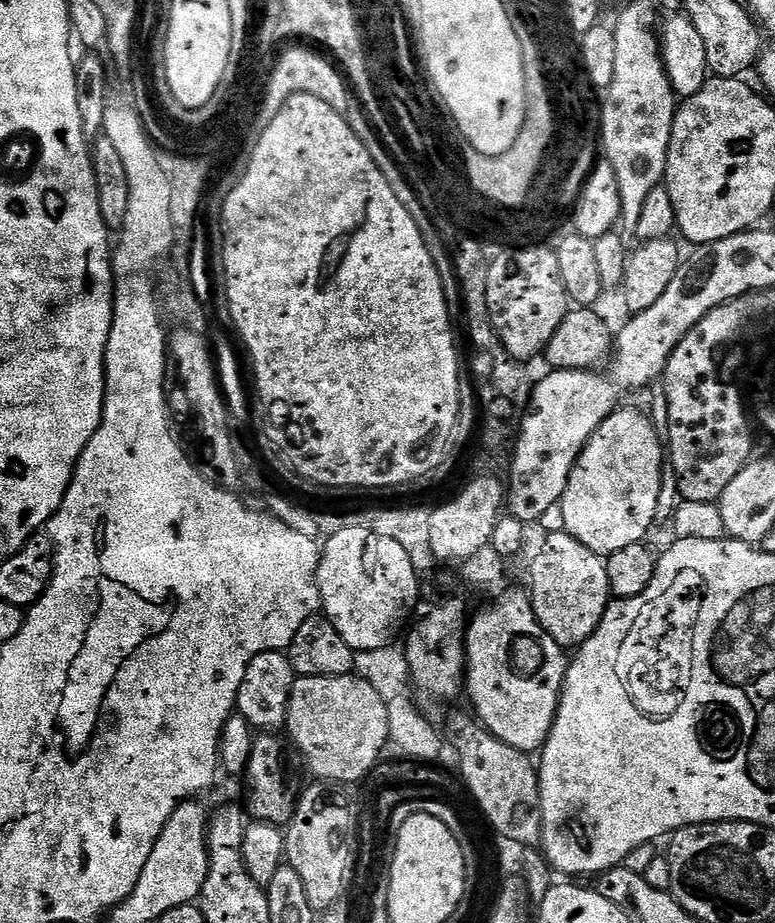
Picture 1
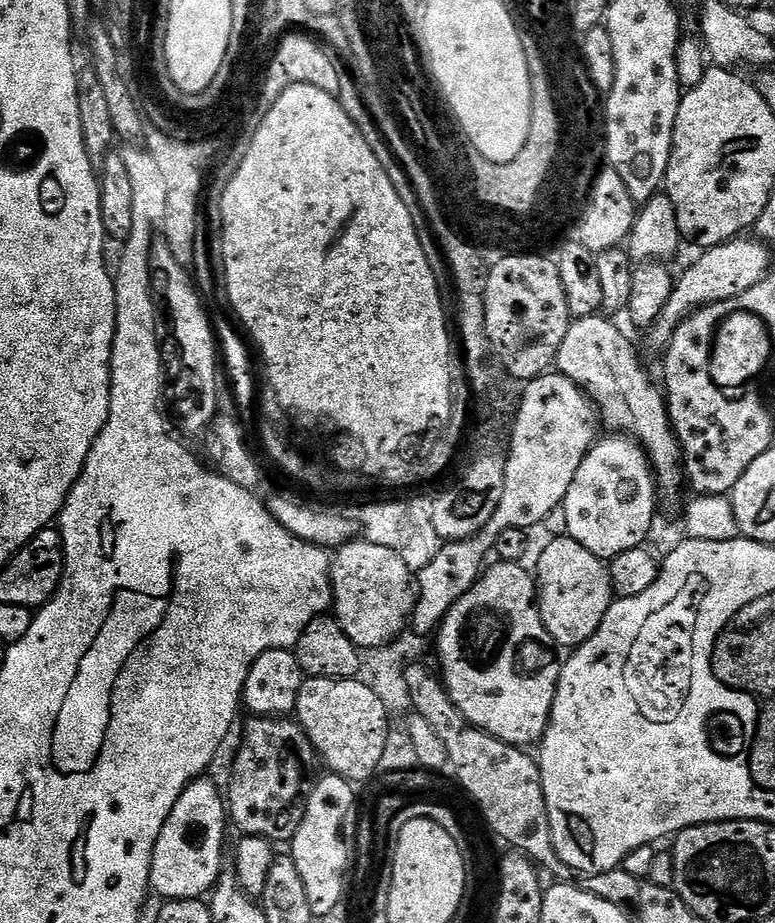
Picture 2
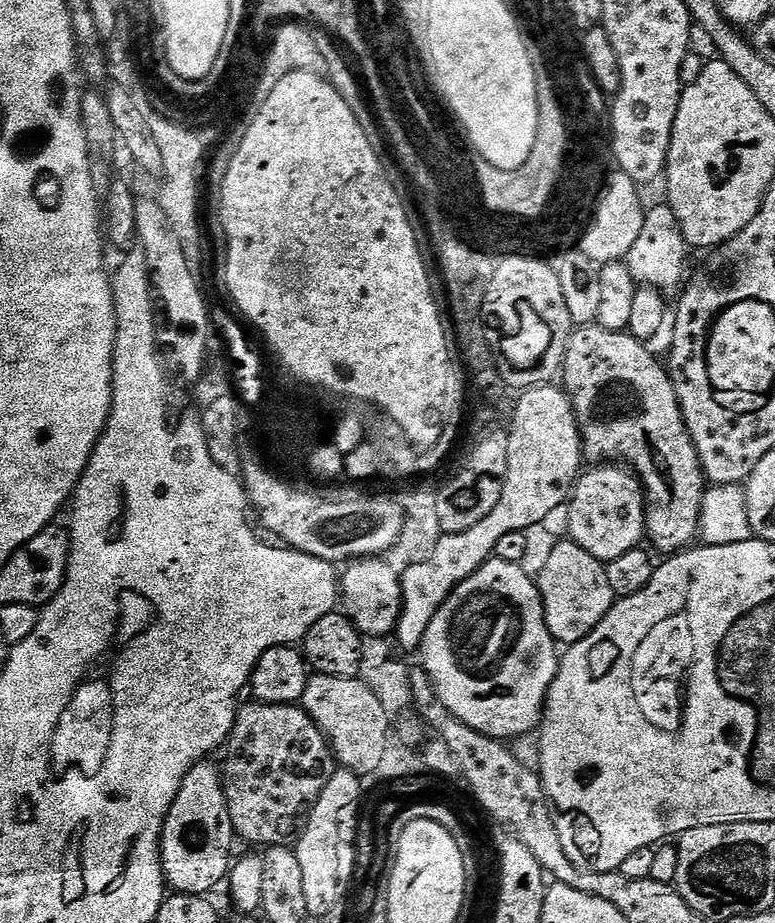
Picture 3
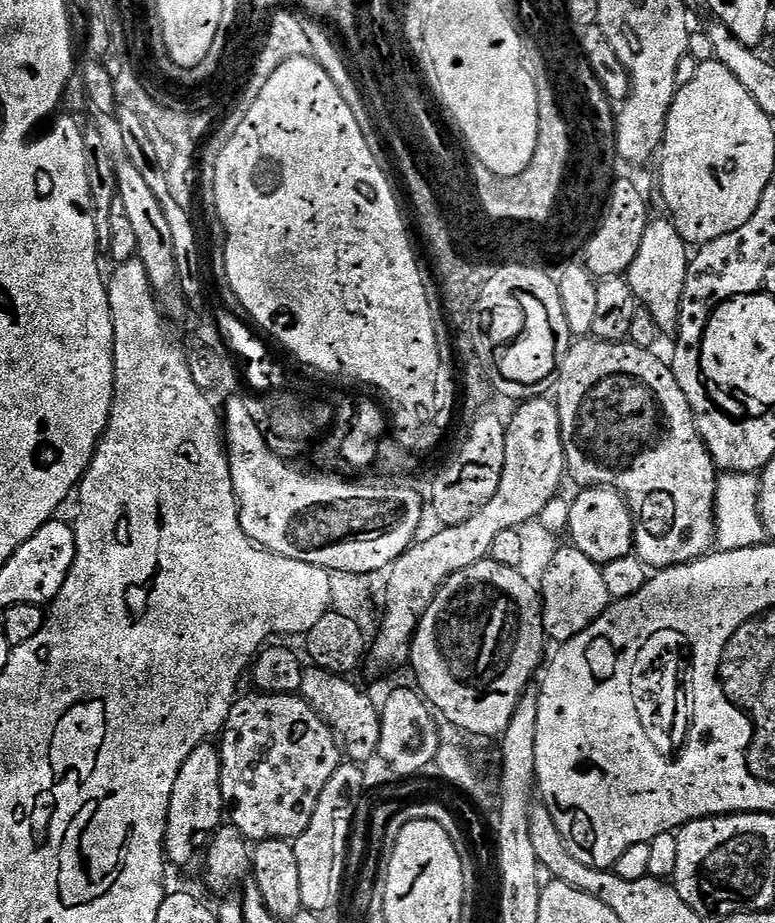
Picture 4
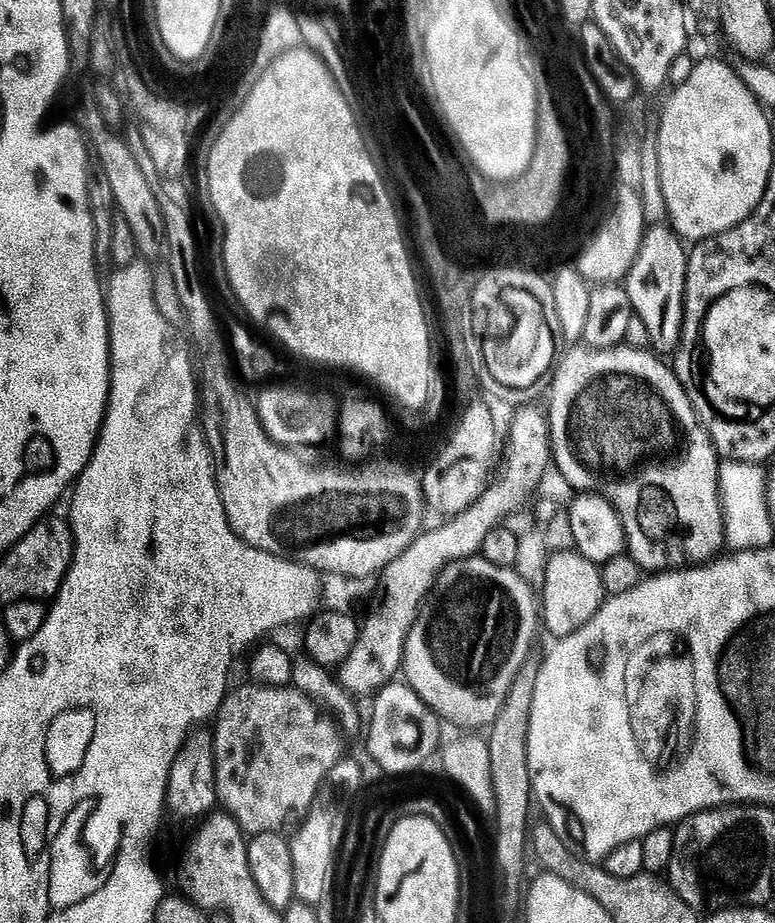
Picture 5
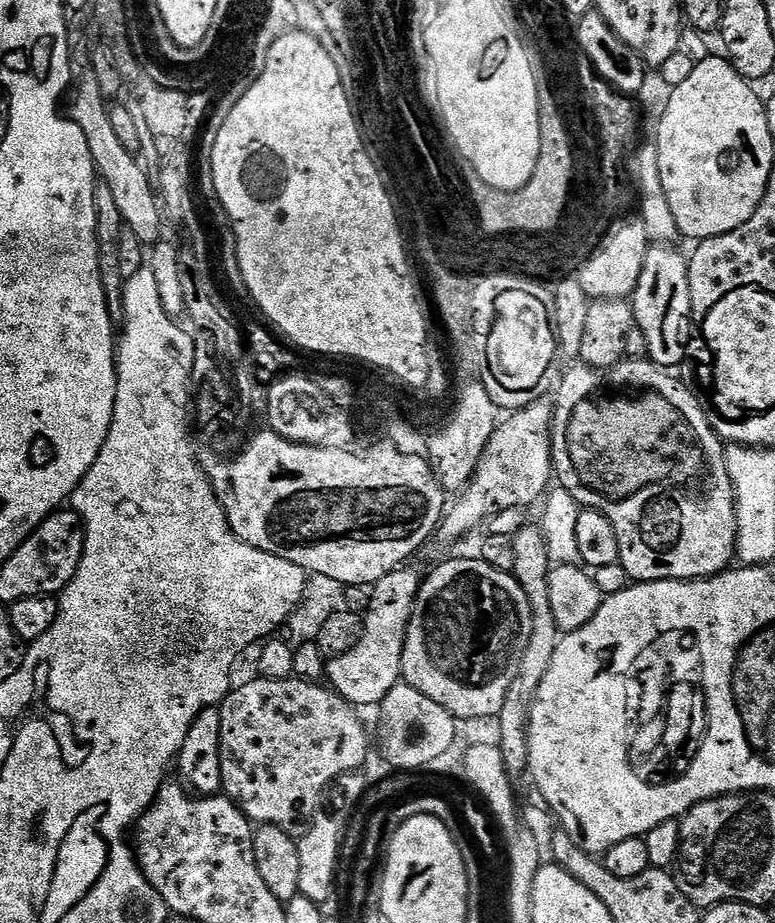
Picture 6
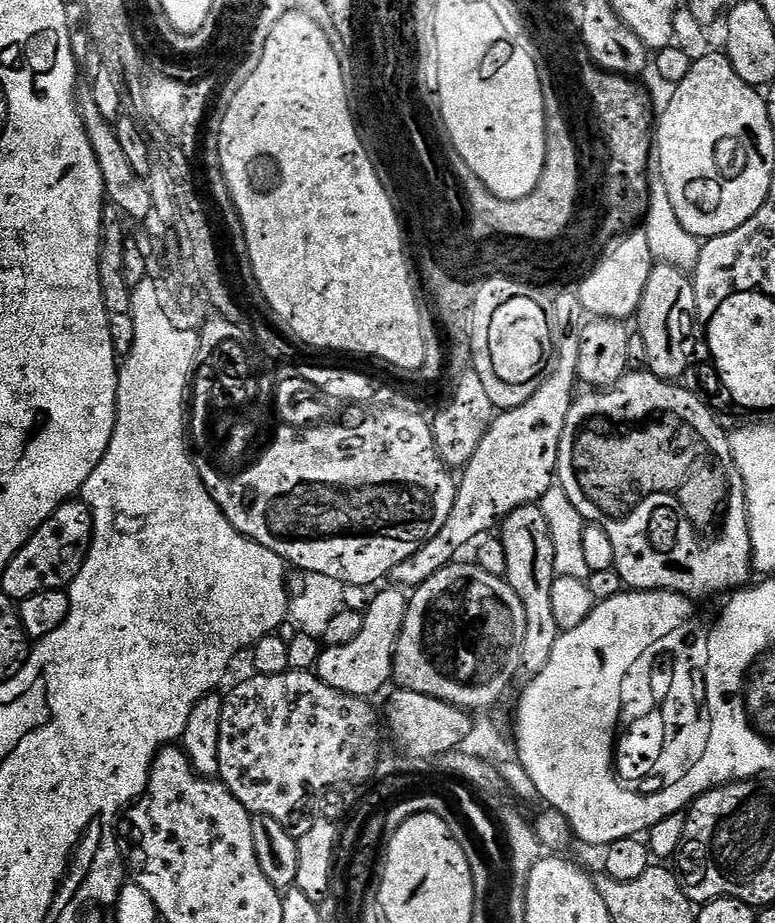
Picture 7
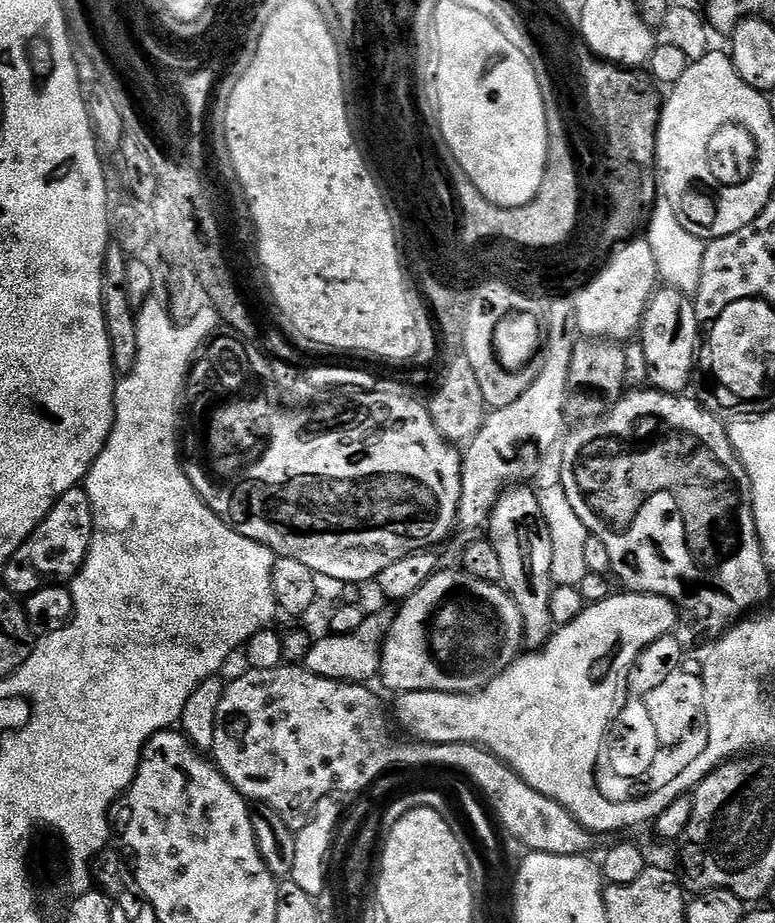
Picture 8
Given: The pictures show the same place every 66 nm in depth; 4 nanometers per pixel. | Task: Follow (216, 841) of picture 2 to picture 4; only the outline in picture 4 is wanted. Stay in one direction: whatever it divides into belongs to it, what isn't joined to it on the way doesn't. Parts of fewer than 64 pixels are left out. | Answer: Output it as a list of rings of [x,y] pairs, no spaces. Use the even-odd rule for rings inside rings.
[[[201,742],[182,762],[178,778],[174,782],[174,794],[170,794],[168,825],[164,835],[164,850],[169,861],[188,864],[196,856],[196,851],[209,843],[210,837],[226,820],[224,795],[222,794],[222,762],[220,749],[215,743]]]

